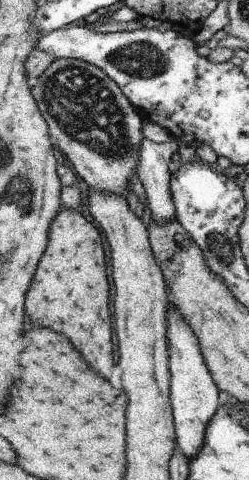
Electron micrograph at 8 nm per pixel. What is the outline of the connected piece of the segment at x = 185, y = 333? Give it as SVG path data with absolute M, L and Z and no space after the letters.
M166 285L170 301L167 303L167 338L169 370L171 373L171 408L175 425L175 442L179 453L186 456L189 463L203 448L207 423L216 413L219 389L210 370L204 361L199 339L192 331L189 323L184 321L183 315L176 309L172 295Z

